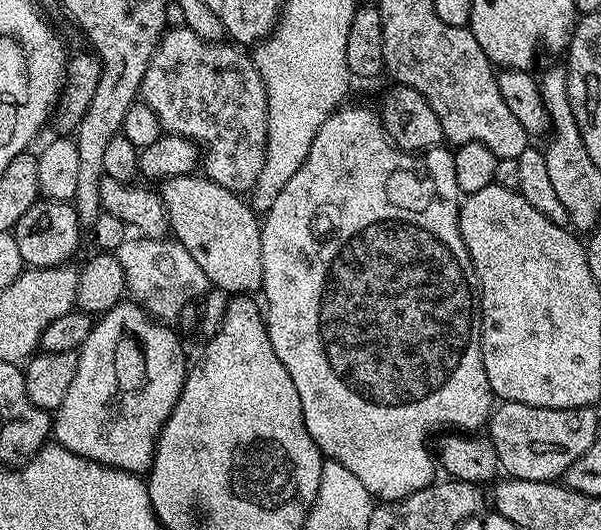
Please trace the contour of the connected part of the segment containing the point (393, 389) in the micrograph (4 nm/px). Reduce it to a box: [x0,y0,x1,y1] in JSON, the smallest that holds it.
[260,105,492,503]

